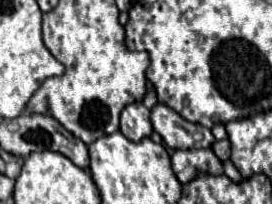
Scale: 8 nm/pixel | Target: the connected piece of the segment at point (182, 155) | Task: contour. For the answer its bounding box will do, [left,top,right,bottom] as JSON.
[171,148,223,184]

